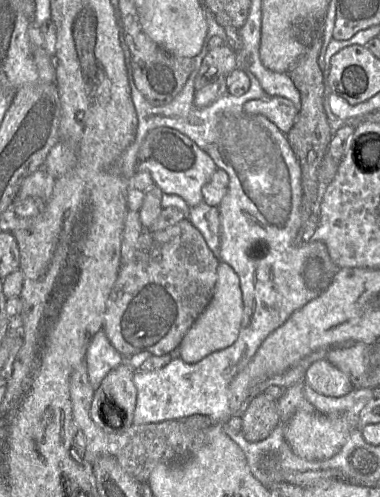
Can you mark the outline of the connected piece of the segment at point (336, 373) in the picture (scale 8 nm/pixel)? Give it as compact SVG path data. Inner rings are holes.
M325 358L314 361L308 367L304 382L328 397L341 397L354 389L349 378Z

